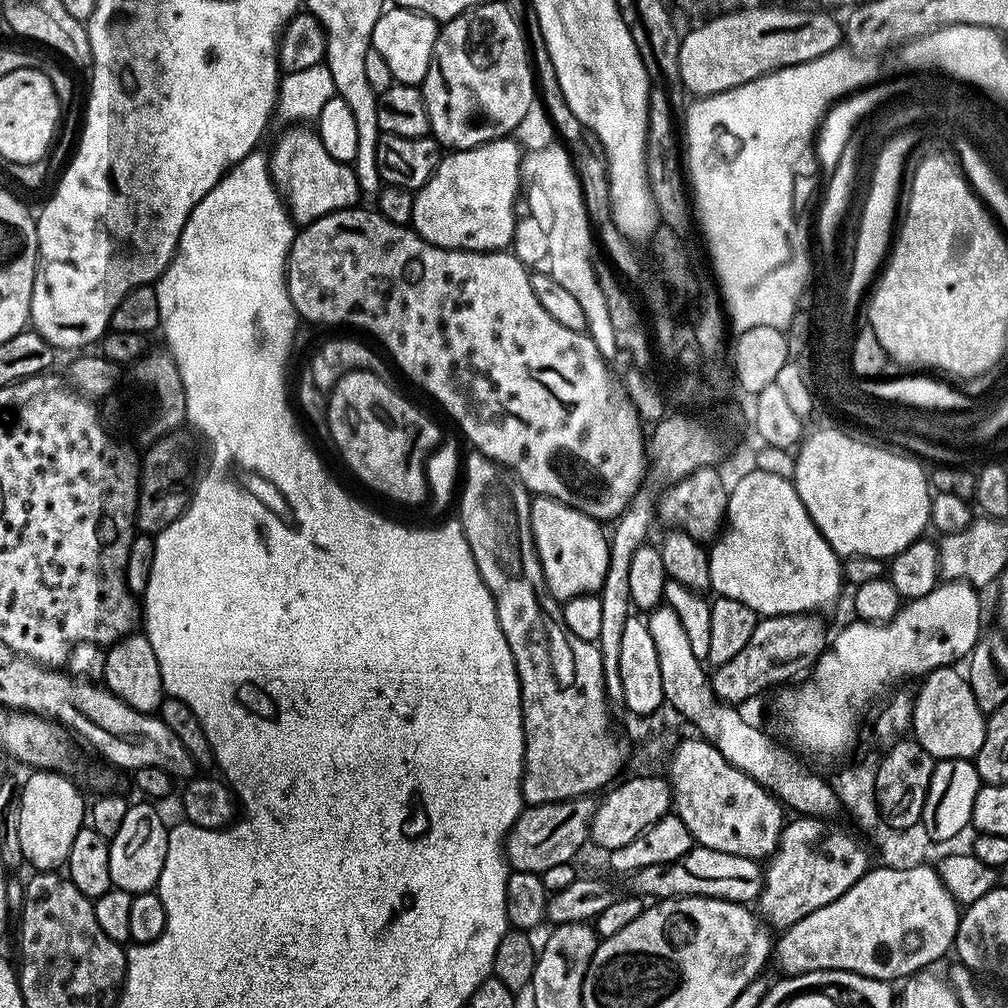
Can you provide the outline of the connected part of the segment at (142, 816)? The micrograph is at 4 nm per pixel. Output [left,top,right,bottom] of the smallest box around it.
[109,800,169,895]

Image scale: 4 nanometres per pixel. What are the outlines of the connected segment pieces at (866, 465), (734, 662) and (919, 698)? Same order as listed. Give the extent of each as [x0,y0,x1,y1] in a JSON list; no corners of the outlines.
[[791,428,934,561],[710,612,830,706],[910,667,988,760]]

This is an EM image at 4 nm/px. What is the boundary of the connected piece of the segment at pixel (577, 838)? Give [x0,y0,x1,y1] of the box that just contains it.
[505,795,597,874]

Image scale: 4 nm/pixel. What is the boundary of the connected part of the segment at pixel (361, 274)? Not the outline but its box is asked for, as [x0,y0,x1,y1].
[286,206,650,522]

